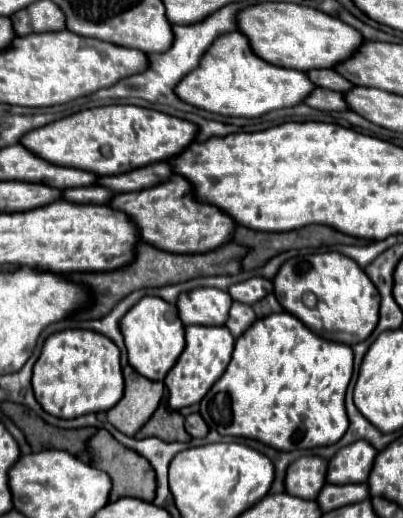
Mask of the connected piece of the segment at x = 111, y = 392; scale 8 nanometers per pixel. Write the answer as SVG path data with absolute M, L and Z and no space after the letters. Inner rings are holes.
M63 330L51 334L33 368L33 392L37 402L57 418L77 418L91 412L105 412L123 396L123 374L119 364L119 348L107 336L93 330Z

